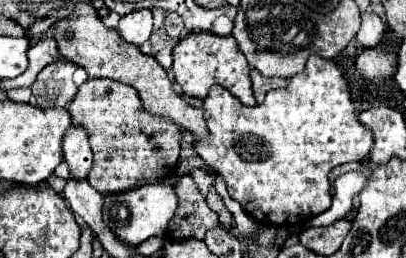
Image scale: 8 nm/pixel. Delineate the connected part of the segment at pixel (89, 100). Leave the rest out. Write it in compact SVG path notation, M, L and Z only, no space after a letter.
M110 78L86 80L68 104L68 112L76 124L88 130L94 152L88 182L100 194L126 192L140 184L158 182L176 170L180 156L180 128L164 116L146 114L140 96L132 86Z

